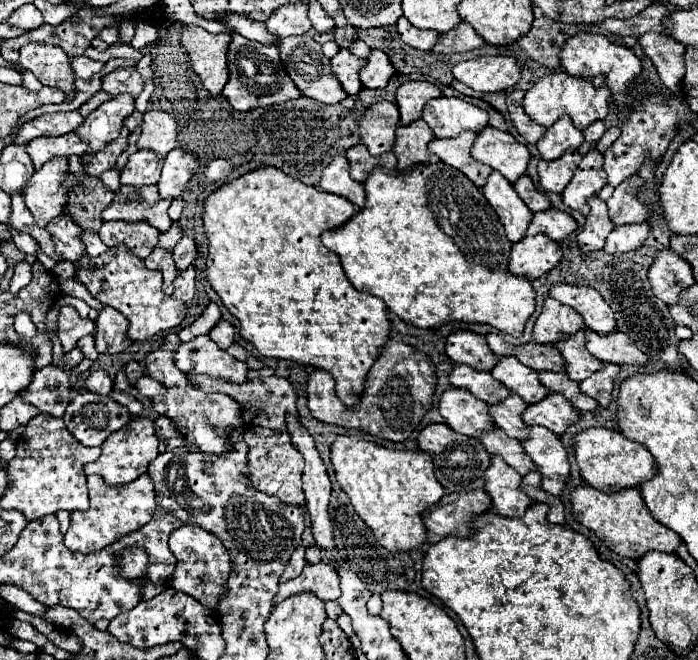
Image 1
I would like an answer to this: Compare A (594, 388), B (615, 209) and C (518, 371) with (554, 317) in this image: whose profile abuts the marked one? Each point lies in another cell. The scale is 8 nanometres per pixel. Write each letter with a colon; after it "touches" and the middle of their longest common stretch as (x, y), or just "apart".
A: apart
B: apart
C: apart

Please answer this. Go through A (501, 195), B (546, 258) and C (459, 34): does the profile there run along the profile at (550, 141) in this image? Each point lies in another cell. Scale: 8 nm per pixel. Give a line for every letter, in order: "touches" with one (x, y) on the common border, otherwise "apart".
A: apart
B: apart
C: apart

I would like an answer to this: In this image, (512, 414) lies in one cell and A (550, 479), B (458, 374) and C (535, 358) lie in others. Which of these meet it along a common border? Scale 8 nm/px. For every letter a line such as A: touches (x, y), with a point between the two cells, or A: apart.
A: touches (529, 434)
B: touches (502, 402)
C: apart

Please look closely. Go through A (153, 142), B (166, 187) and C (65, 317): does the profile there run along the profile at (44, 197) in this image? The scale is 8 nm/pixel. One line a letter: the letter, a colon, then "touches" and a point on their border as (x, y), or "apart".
A: apart
B: apart
C: apart

